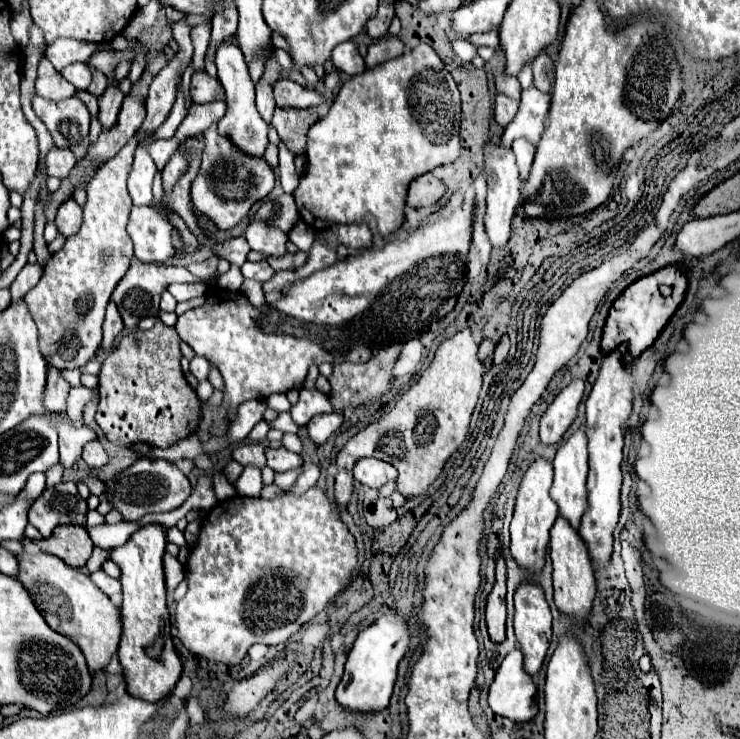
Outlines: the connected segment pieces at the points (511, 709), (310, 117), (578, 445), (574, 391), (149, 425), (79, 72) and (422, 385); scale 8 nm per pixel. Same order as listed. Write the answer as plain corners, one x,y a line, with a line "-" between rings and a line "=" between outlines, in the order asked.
512,649
496,671
488,703
496,715
512,721
530,721
538,713
536,683
524,671
524,655
520,649
=
314,107
310,109
276,109
272,117
272,125
278,135
284,139
288,149
294,155
300,155
306,147
308,127
318,121
318,113
=
582,425
574,435
568,437
568,441
558,447
554,457
554,485
552,485
552,499
560,507
560,515
566,517
572,527
578,529
578,523
586,511
586,475
588,475
588,437
586,437
586,425
=
576,377
568,387
564,387
556,399
550,403
546,413
540,419
540,441
556,445
566,429
572,425
578,413
578,405
584,395
584,379
=
160,319
150,331
130,331
120,339
100,369
100,405
96,423
110,443
146,443
166,449
192,435
200,421
200,399
180,369
180,337
=
74,63
66,69
62,69
60,73
64,79
74,83
76,89
88,89
88,85
90,85
90,71
88,71
86,63
=
462,329
442,341
430,367
420,375
416,385
402,393
396,405
378,421
354,435
338,453
336,465
336,503
348,505
352,495
352,467
356,459
378,457
398,469
398,491
406,497
426,493
430,483
440,475
448,457
464,443
470,417
478,401
484,365
478,359
478,343
470,329

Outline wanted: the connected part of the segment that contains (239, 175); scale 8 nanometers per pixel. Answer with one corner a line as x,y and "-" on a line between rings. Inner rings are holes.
212,123
202,133
202,139
204,139
202,163
190,189
192,205
196,211
210,215
210,219
214,219
214,225
218,229
232,229
248,215
250,207
256,201
264,199
274,189
276,175
264,157
248,155
234,143
230,143
230,137
220,135
218,123

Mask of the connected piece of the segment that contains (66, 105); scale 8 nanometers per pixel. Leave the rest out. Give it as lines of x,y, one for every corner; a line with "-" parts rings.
34,95
32,109
48,127
56,147
74,147
88,137
90,113
76,95
62,101
50,101

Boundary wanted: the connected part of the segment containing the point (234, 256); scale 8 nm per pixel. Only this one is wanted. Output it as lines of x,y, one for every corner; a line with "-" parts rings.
240,235
236,239
230,239
224,245
216,245
216,255
228,259
230,263
234,263
238,267
246,261
248,253
250,253
250,245
246,243
246,237
244,235

